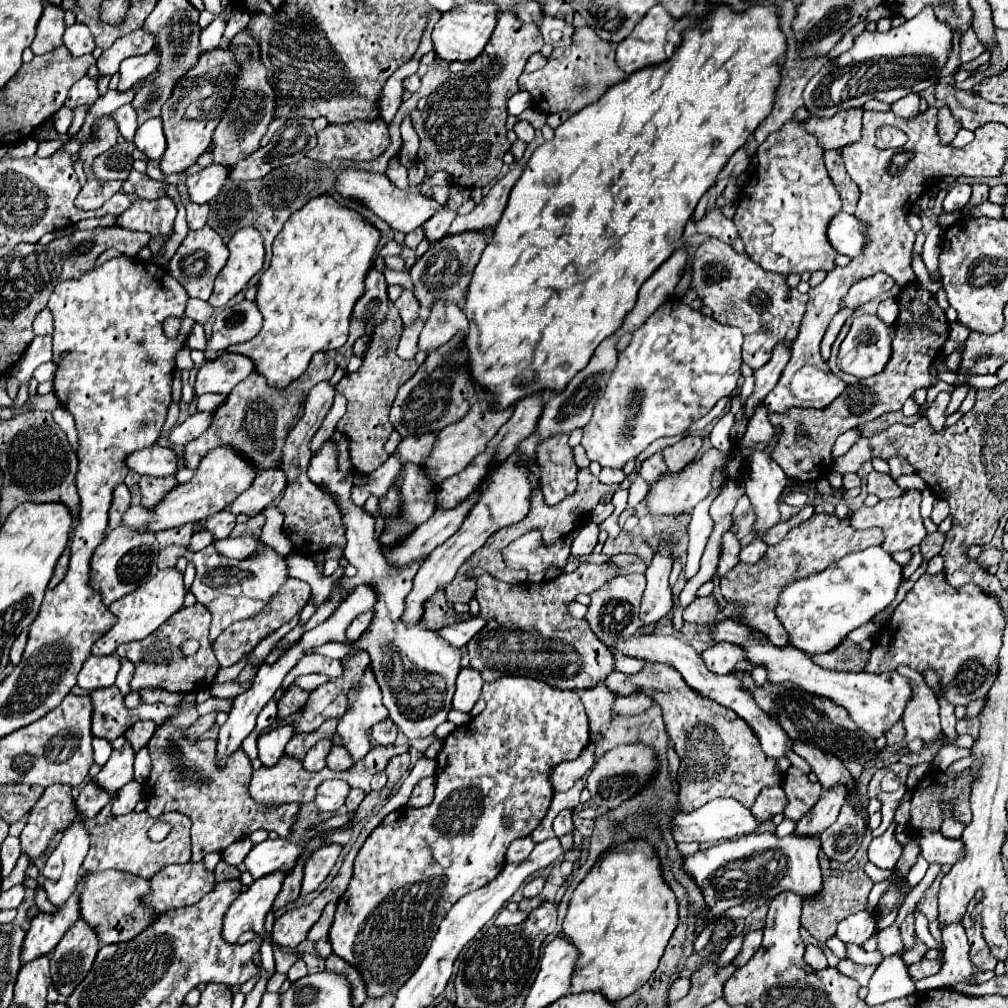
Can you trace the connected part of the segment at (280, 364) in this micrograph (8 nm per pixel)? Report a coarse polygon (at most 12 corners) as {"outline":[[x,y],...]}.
{"outline":[[321,195],[273,241],[261,331],[227,351],[285,389],[345,345],[379,245]]}

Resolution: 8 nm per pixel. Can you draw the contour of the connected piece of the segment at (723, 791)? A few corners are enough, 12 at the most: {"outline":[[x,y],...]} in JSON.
{"outline":[[675,669],[613,671],[617,697],[661,705],[681,757],[681,811],[715,797],[749,809],[781,785],[735,711],[693,691]]}

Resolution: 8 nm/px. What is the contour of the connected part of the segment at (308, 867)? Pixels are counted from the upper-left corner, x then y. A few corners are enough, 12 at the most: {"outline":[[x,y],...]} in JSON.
{"outline":[[323,845],[305,859],[301,897],[335,865],[341,845]]}

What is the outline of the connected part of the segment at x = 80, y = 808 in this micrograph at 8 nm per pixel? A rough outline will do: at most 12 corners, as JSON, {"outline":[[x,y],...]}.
{"outline":[[93,781],[81,789],[75,801],[75,821],[87,823],[111,795]]}

